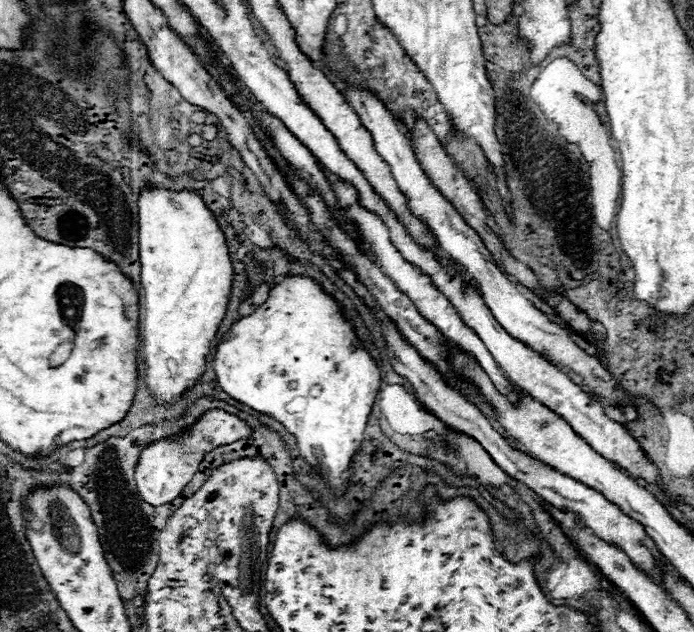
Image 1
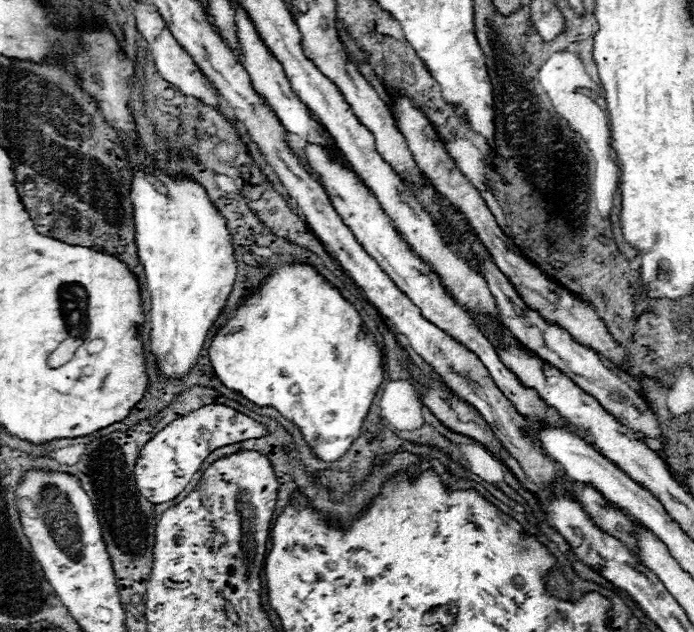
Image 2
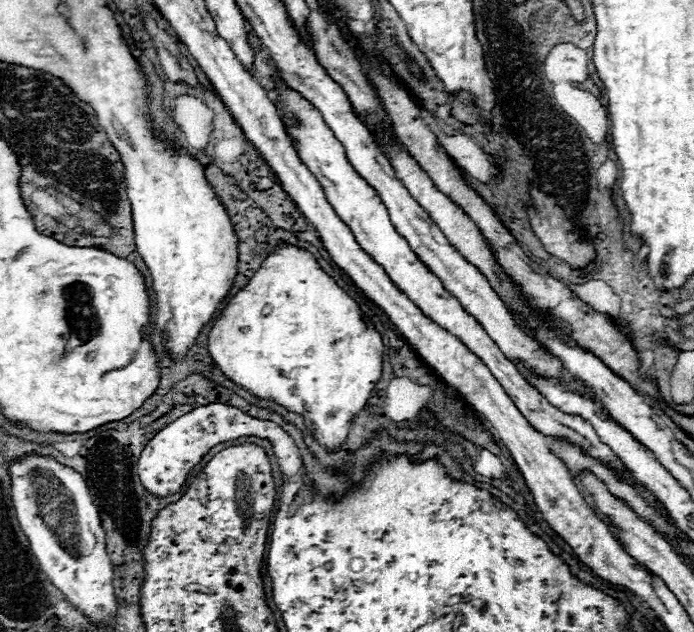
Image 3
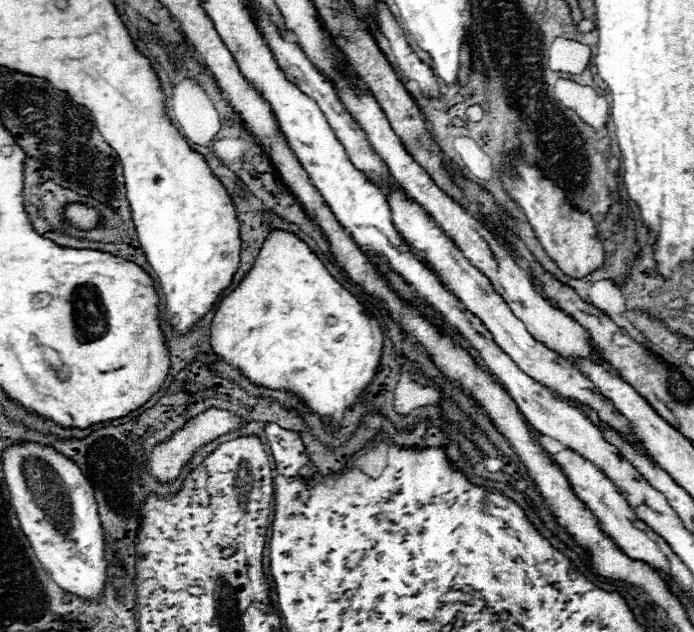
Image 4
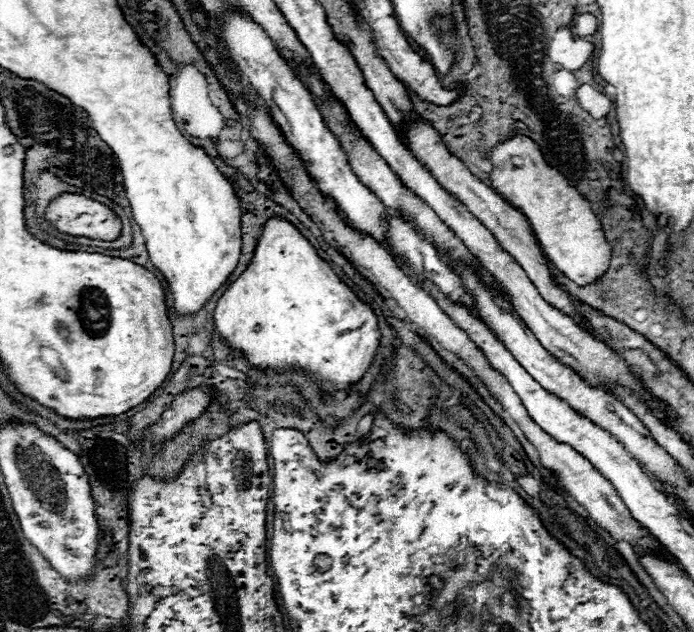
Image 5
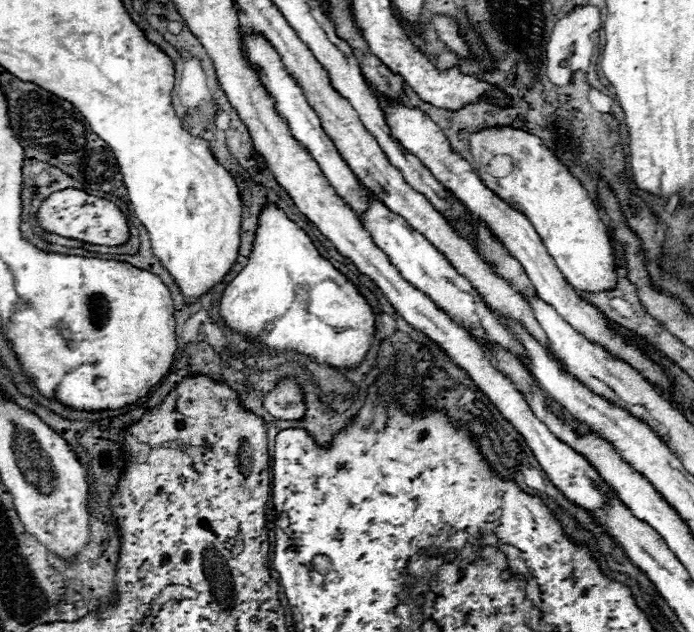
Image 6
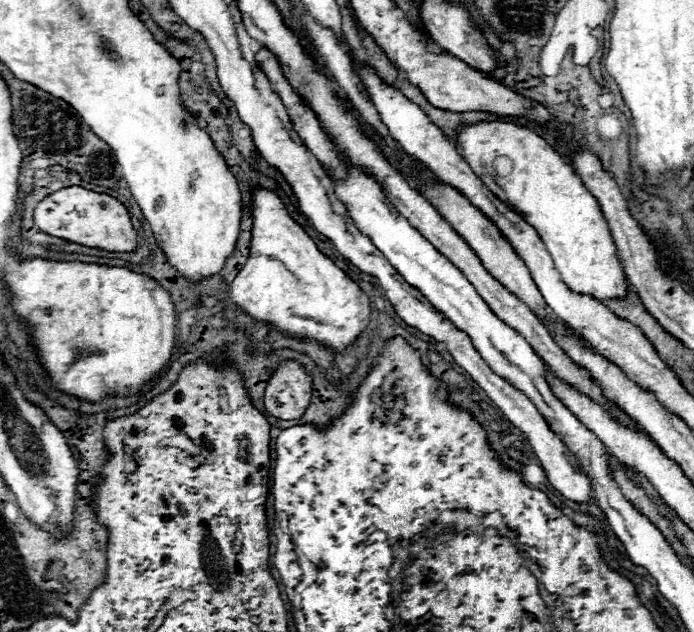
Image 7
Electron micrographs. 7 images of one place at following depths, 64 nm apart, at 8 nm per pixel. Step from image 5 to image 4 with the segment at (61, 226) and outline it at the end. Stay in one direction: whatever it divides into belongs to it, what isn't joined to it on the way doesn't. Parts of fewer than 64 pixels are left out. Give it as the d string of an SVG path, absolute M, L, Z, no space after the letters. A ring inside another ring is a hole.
M72 204L68 206L66 210L66 218L70 220L72 226L78 226L78 228L94 228L98 224L98 212L92 210L92 208L86 208L82 204Z

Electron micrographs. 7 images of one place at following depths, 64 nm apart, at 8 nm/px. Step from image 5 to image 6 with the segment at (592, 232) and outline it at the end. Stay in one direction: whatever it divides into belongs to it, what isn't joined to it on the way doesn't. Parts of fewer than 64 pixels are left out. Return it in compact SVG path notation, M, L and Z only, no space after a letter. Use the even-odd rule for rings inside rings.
M488 128L472 134L470 150L482 182L506 204L526 214L568 284L576 290L590 292L606 290L616 284L614 250L592 198L538 136L514 128ZM496 156L510 156L512 160L512 172L504 178L486 172L486 166Z

